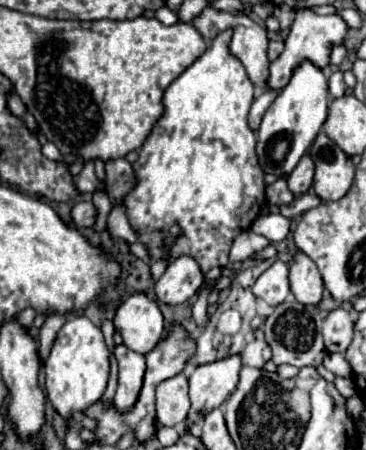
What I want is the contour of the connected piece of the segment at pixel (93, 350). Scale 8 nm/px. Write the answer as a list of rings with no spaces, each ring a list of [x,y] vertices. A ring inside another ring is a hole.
[[[78,314],[58,330],[50,356],[44,364],[46,394],[52,406],[58,410],[58,414],[68,418],[70,412],[74,410],[82,412],[102,398],[108,382],[108,368],[110,368],[108,360],[110,350],[104,342],[102,332],[86,316]]]

